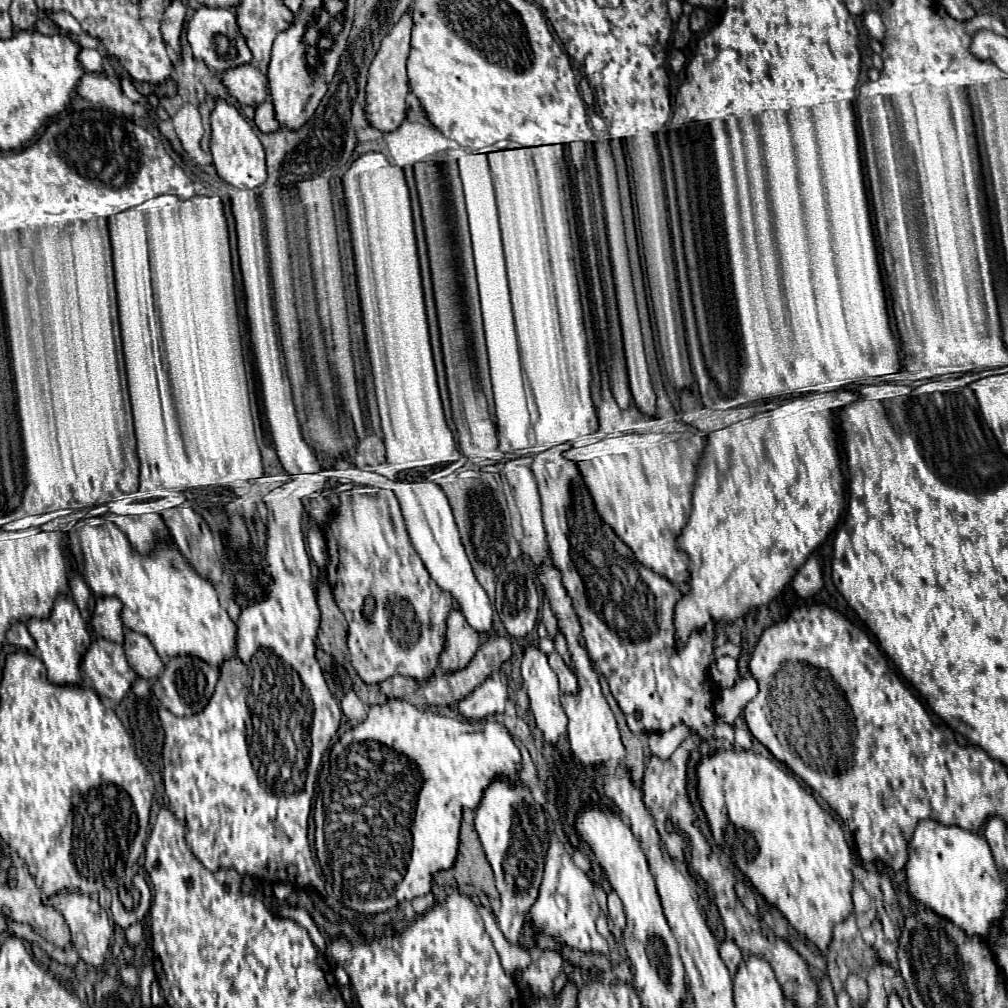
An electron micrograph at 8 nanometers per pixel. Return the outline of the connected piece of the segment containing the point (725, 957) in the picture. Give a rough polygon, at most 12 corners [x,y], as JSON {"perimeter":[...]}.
{"perimeter":[[734,941],[720,945],[720,957],[732,975],[744,961]]}

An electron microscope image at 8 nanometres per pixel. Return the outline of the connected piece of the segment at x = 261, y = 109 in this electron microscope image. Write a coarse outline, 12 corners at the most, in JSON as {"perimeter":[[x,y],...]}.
{"perimeter":[[270,101],[256,107],[254,123],[262,133],[278,129]]}

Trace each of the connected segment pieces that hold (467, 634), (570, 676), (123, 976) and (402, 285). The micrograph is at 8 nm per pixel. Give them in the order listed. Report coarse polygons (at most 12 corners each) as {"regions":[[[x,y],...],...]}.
{"regions":[[[458,609],[448,615],[444,671],[464,669],[480,647],[480,633]],[[552,651],[552,671],[560,679],[562,693],[578,693],[578,675]],[[128,965],[119,971],[123,983],[139,986],[139,974],[135,967]],[[404,173],[342,183],[386,459],[466,463],[434,371]]]}

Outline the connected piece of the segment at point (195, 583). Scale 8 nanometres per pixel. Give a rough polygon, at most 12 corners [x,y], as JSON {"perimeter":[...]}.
{"perimeter":[[104,517],[66,543],[88,587],[162,657],[216,669],[236,621],[174,545],[144,557]]}

